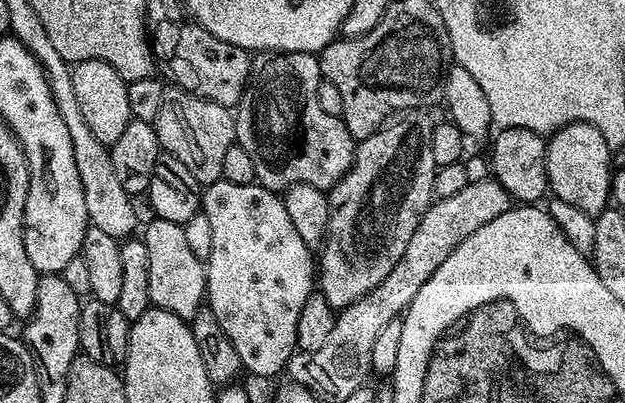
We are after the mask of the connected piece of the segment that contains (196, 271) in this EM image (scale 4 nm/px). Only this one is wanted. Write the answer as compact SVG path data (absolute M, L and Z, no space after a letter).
M156 217L150 219L143 232L148 254L149 302L167 313L175 313L175 317L193 320L207 299L206 264L187 246L187 233L182 224Z

